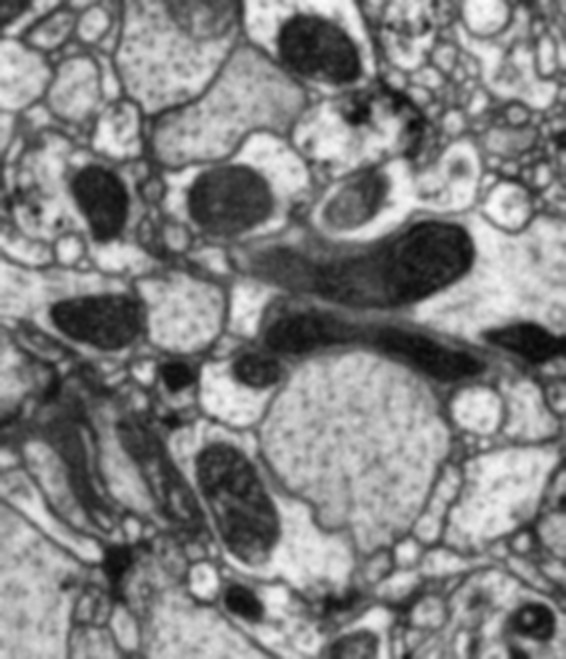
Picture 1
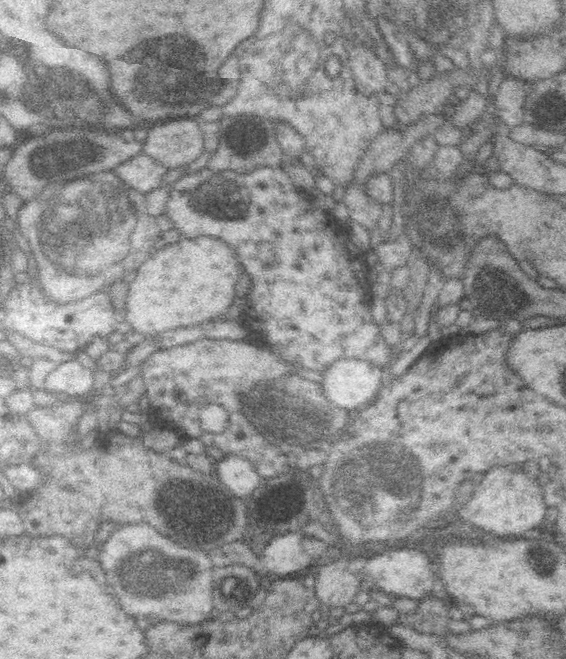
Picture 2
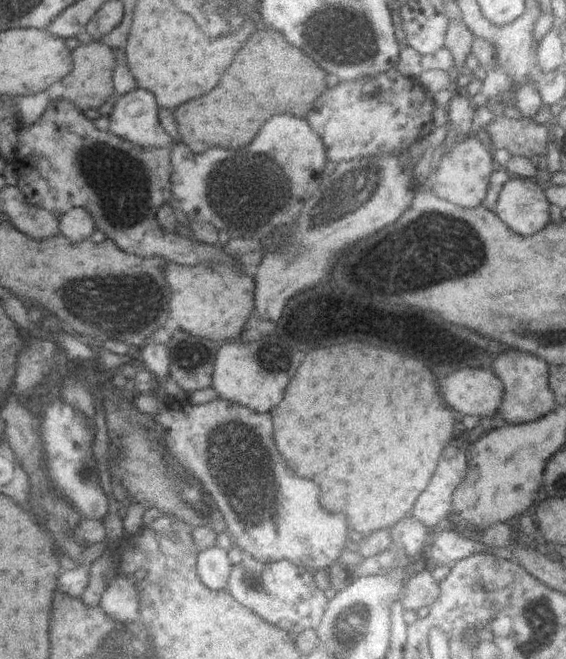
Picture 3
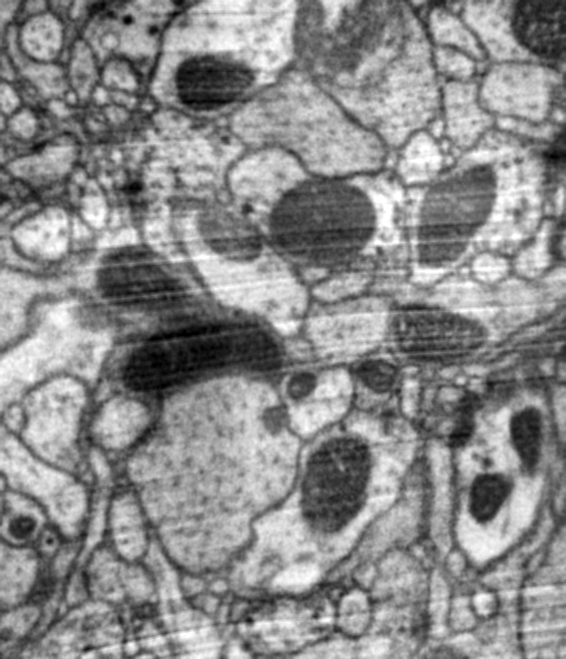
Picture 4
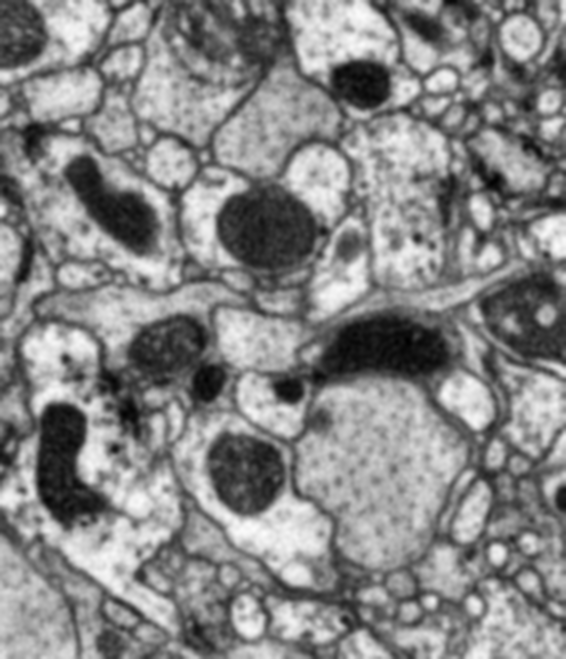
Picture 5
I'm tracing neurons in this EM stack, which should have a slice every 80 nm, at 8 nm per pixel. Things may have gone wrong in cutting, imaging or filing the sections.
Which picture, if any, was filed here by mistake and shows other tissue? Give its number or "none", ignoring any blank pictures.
2

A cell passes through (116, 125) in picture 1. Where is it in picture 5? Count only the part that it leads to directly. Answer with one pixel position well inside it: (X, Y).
(170, 163)

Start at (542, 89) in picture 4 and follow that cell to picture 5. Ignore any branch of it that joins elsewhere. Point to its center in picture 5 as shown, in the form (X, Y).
(51, 99)

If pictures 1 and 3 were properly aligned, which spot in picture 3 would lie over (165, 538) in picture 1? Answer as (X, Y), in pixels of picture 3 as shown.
(171, 521)

